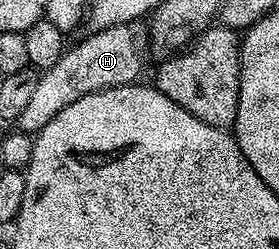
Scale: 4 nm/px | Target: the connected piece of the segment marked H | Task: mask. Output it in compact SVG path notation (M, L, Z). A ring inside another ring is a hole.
M129 23L121 25L113 25L109 29L101 29L100 31L91 31L88 39L83 39L79 44L68 46L64 51L61 61L57 61L57 65L53 65L53 69L42 72L37 81L37 89L33 92L33 98L29 100L29 105L25 105L25 113L21 113L21 117L17 120L18 130L28 133L38 133L45 125L49 125L49 121L53 121L53 117L57 117L57 113L61 113L61 109L65 109L65 105L69 105L73 101L77 101L81 97L85 97L89 93L97 93L103 91L106 87L124 87L127 83L136 82L143 71L143 55L145 59L145 51L138 47L139 35L135 32L136 28Z

